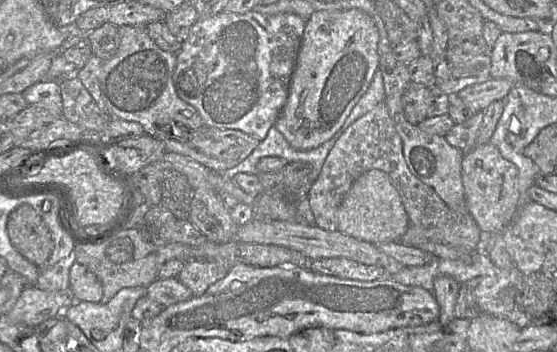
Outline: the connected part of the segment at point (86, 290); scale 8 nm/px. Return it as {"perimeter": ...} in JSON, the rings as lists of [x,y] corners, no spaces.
{"perimeter":[[[75,262],[69,272],[70,289],[76,301],[100,302],[103,286],[98,277],[86,266]]]}

